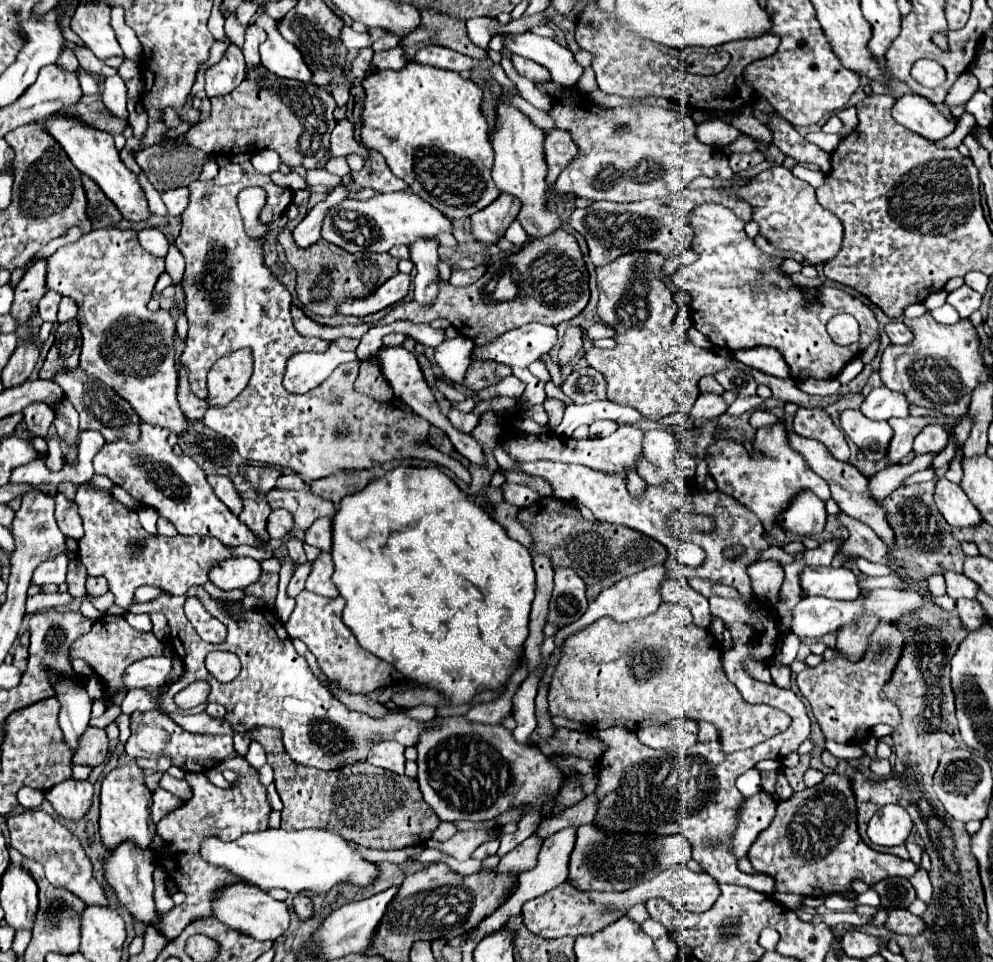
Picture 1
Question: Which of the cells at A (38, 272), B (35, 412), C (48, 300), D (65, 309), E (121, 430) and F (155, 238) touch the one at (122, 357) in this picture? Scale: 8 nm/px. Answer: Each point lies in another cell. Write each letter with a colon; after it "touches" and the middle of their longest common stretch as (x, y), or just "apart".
A: touches (46, 274)
B: apart
C: touches (56, 291)
D: touches (75, 303)
E: touches (113, 390)
F: touches (146, 249)

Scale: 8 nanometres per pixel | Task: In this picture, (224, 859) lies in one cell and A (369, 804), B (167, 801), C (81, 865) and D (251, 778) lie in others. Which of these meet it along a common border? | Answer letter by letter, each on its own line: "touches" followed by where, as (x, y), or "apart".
A: touches (317, 828)
B: apart
C: apart
D: touches (223, 840)

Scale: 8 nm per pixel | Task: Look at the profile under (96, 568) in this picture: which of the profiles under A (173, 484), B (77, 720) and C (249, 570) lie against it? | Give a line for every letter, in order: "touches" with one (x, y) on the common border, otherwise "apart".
A: touches (223, 543)
B: apart
C: touches (232, 557)

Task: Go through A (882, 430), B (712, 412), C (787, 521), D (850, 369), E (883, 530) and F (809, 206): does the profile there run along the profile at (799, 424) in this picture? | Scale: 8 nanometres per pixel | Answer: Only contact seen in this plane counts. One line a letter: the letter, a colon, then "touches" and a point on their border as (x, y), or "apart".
A: touches (842, 430)
B: apart
C: apart
D: apart
E: touches (822, 443)
F: apart

